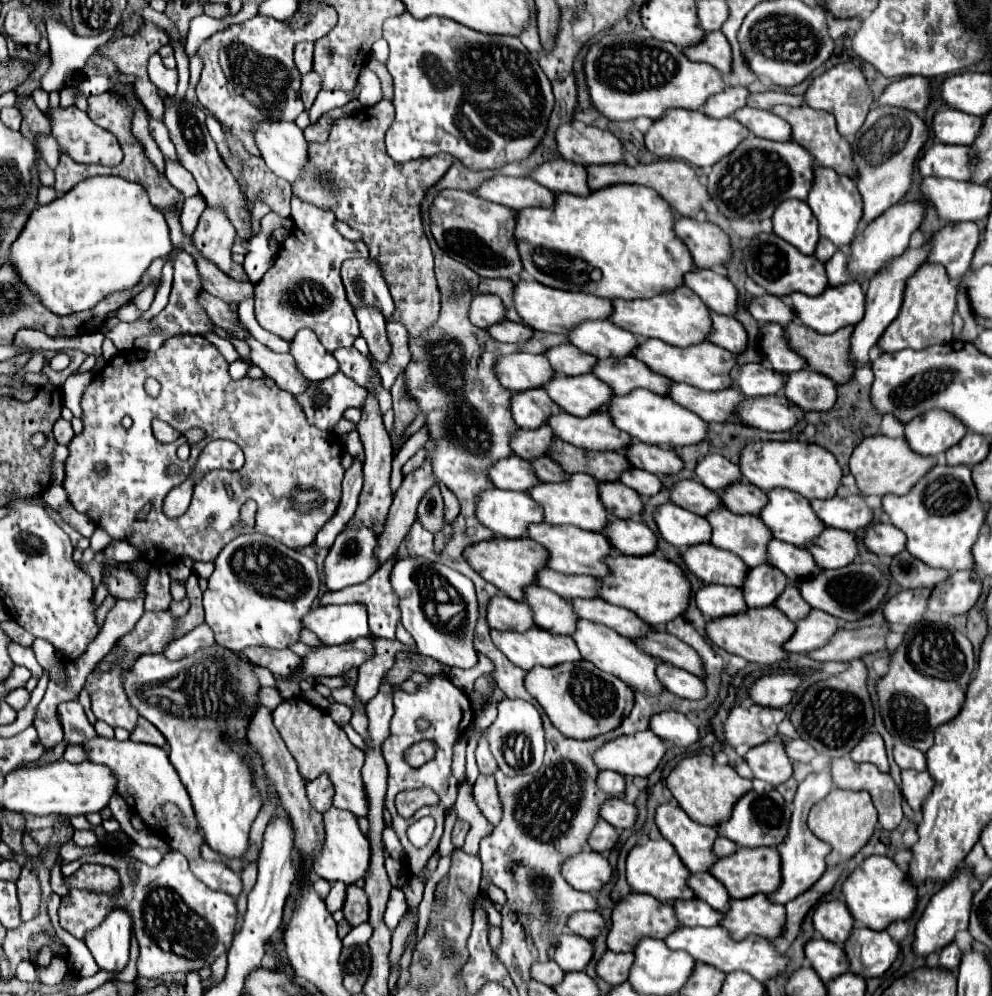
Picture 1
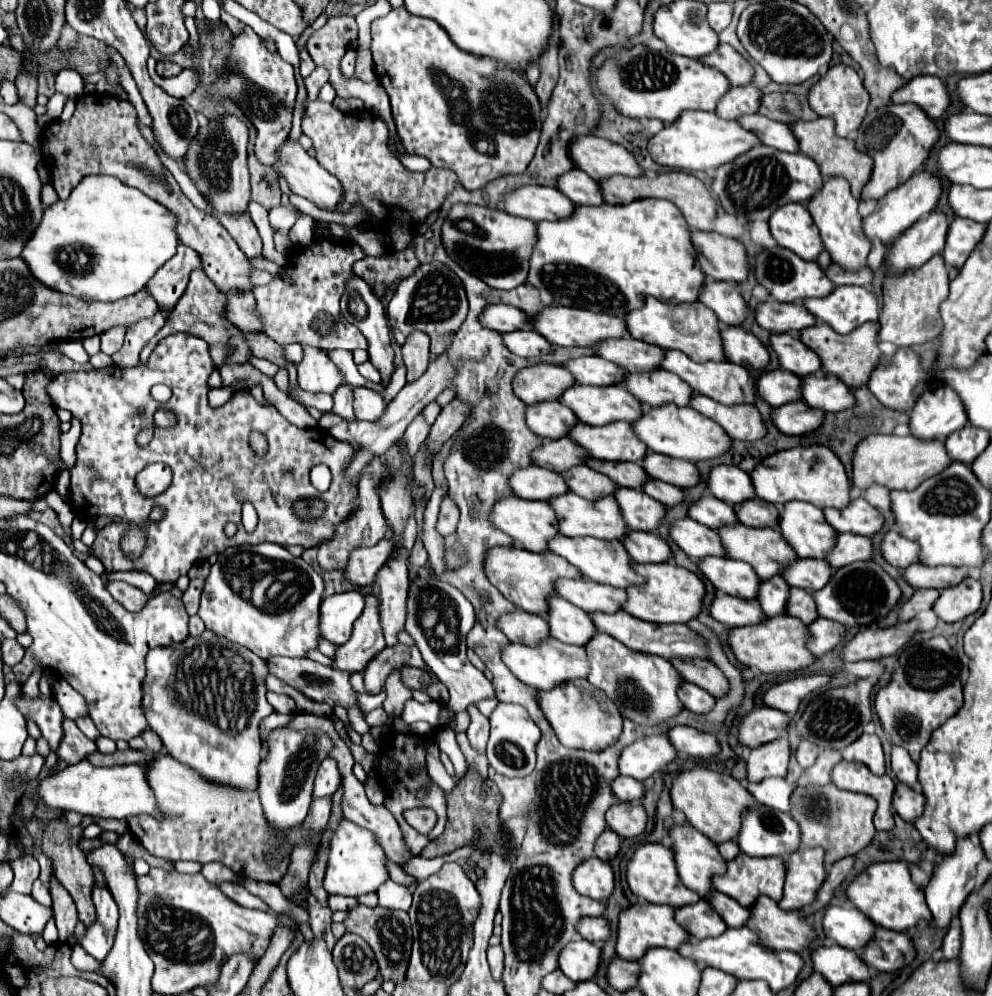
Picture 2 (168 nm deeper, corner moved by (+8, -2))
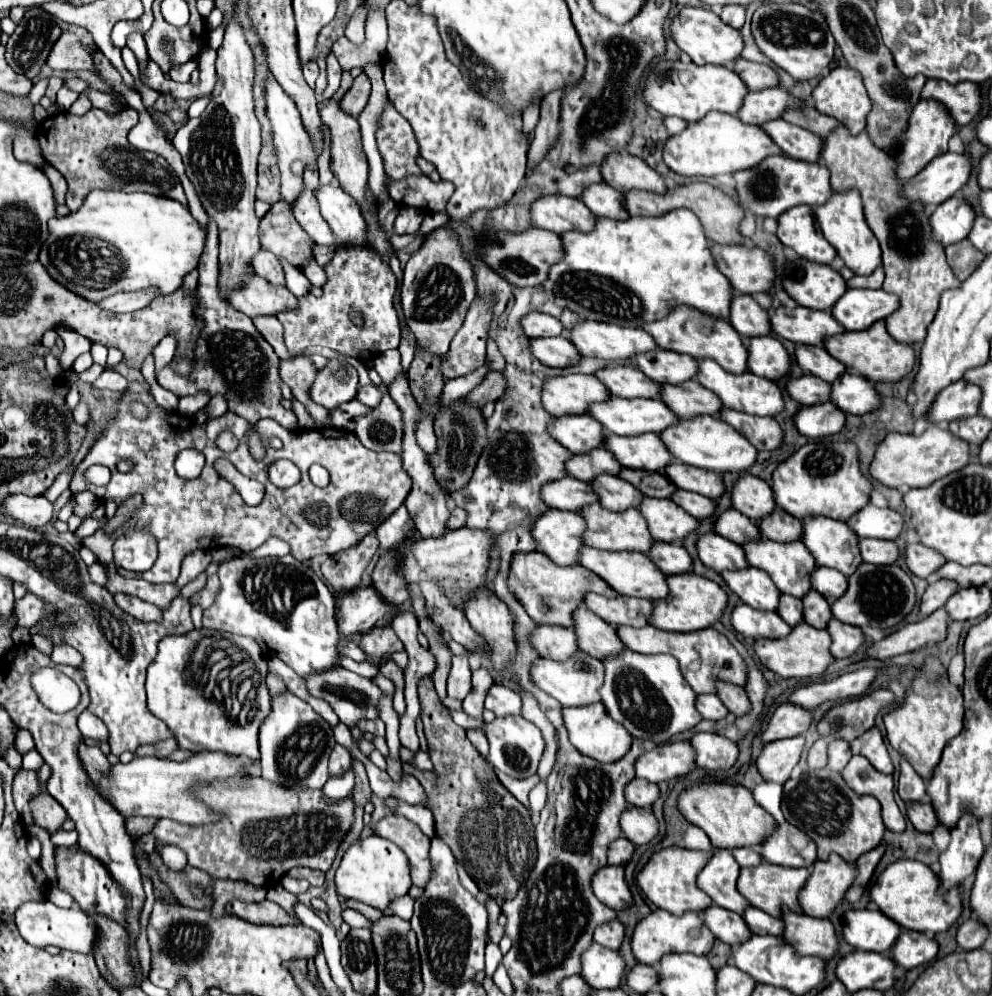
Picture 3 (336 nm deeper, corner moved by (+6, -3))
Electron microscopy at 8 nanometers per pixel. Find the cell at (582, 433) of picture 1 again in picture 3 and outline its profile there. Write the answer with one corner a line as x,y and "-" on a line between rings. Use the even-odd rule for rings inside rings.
609,435
603,441
605,449
609,449
615,459
629,469
645,469
659,471
671,461
671,453
659,439
659,435
635,435
635,437
619,437

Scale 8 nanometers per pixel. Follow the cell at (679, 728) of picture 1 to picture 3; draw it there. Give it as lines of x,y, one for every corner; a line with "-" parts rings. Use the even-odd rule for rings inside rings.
695,733
691,737
691,747
695,749
695,763
701,769
719,771
729,769
737,759
737,745
717,733

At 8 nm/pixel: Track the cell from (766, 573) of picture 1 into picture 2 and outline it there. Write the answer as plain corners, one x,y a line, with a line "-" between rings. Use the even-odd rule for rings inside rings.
775,576
771,582
761,582
757,600
761,602
761,608
769,618
781,616
785,614
789,600
789,584
781,576

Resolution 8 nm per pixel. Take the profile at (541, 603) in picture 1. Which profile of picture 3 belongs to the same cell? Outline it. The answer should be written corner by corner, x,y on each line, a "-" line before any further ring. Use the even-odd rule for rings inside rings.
583,605
573,613
573,631
577,635
577,647
595,659
623,651
623,643
619,641
615,627
599,619

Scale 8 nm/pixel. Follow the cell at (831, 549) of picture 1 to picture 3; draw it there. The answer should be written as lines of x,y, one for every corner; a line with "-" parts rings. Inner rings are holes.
859,539
859,553
865,563
873,565
891,565
899,557
897,545
881,539

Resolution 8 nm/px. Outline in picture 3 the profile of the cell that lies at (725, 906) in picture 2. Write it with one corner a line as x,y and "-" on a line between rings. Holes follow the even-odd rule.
747,907
741,917
747,923
747,927
757,935
781,935
783,931
781,919
775,919
757,907

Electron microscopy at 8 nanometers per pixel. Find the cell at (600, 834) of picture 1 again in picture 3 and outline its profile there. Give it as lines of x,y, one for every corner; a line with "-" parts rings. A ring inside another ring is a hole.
619,837
609,845
607,863
609,865
625,865
631,859
631,855
633,855
633,843
625,837

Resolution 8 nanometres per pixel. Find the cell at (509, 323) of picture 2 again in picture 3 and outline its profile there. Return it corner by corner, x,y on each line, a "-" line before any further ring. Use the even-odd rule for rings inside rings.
527,313
521,317
521,329
527,337
553,337
561,335
561,321
545,313

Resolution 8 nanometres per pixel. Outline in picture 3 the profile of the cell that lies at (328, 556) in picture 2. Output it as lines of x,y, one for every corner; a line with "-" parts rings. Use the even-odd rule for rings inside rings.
369,533
357,545
339,551
337,555
329,555
321,565
321,573
339,593
347,593
359,585
361,573
365,571
377,549
377,533

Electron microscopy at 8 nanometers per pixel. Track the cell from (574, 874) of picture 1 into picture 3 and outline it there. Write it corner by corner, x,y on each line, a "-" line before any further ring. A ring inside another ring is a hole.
607,865
593,875
593,893
601,903
619,911
633,903
631,891
625,883
625,869
621,865

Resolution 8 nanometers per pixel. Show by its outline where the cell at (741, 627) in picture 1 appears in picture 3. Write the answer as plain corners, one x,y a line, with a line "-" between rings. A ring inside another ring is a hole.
797,623
791,633
785,639
755,639
753,641
753,651
759,657
759,661
779,677
795,677
795,679
805,679
805,677
819,677
823,671
835,661
829,653
831,637
827,631
813,629
811,625

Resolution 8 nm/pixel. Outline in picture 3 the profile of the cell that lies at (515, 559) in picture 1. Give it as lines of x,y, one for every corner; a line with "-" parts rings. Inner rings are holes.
529,551
529,553
515,553
511,559
511,569
507,577
509,591
517,597
519,603
523,603
529,617
539,625
561,625
561,627
573,627
571,613
577,609
579,603
583,603
583,595
587,591
615,597
617,593
595,573
589,573
589,569
581,565
567,565
559,567
555,565
545,553

